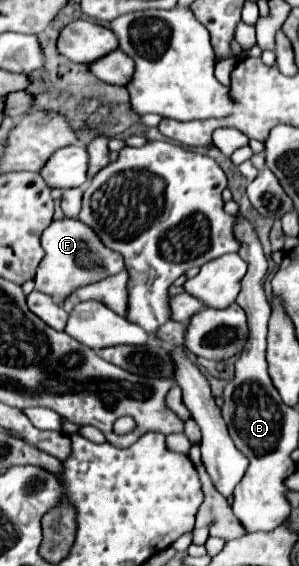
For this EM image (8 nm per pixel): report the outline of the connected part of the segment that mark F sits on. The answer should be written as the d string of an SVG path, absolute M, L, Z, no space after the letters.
M58 219L52 221L44 233L42 233L42 247L46 251L46 257L38 265L36 273L36 289L60 299L60 303L66 301L66 297L74 295L76 289L102 281L110 275L116 275L124 269L124 259L118 251L108 249L100 237L80 219Z

